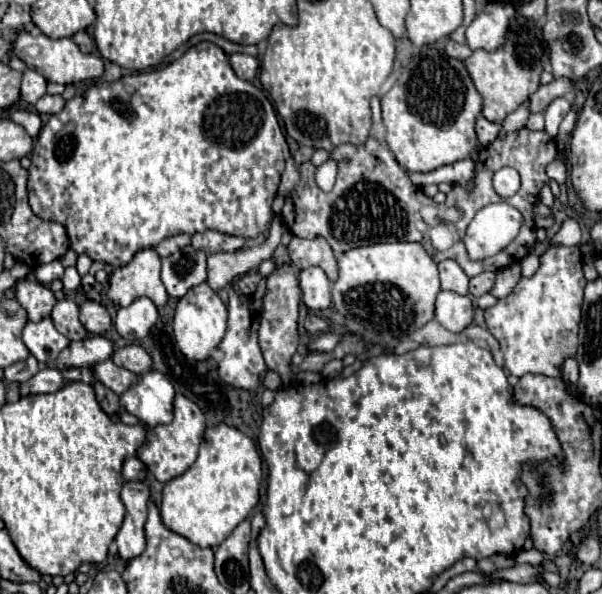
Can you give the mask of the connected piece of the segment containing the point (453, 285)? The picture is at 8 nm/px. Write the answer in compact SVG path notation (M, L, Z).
M453 259L441 261L439 263L439 275L441 275L441 289L449 289L449 291L455 291L455 293L467 295L469 277L457 265L457 261L453 261Z

